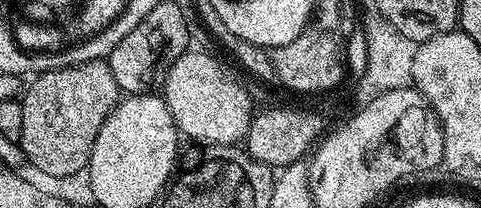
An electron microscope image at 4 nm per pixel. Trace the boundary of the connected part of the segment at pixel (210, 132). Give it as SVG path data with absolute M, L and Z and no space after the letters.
M183 52L166 72L164 77L164 99L179 133L190 142L199 145L237 145L245 141L250 121L256 115L256 108L250 105L250 96L238 84L226 77L224 69L214 56L206 52Z

